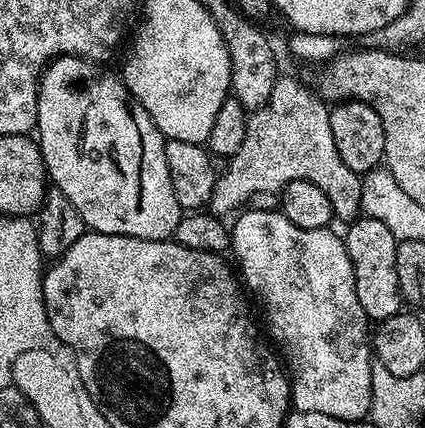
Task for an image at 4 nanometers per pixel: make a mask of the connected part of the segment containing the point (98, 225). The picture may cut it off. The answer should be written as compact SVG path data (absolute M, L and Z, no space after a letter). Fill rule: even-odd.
M65 54L62 58L53 58L44 68L40 75L40 91L38 92L38 108L36 109L36 124L34 127L35 137L38 139L40 155L44 161L44 170L53 187L61 190L66 200L78 208L78 216L82 216L85 227L89 231L97 234L121 234L131 238L141 238L142 240L158 240L159 242L171 239L178 228L182 217L182 211L178 200L174 196L174 188L170 184L170 168L166 168L166 141L160 129L154 124L154 120L133 98L131 92L124 86L123 77L111 74L108 70L103 70L103 65L97 64L86 58L75 58L72 54Z

